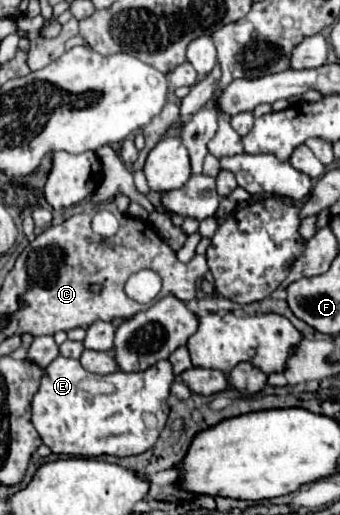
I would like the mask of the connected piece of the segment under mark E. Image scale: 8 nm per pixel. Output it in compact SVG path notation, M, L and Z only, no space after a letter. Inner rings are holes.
M56 357L42 375L42 381L38 385L38 391L32 399L32 423L42 439L44 445L52 449L56 455L68 455L68 457L100 457L100 455L114 455L114 457L128 457L128 455L140 455L148 451L160 437L170 407L168 407L168 395L170 385L174 381L172 365L168 361L158 361L146 371L140 373L108 373L108 375L96 375L82 369L78 359L66 359ZM96 381L108 381L114 385L112 393L96 393L98 383Z

